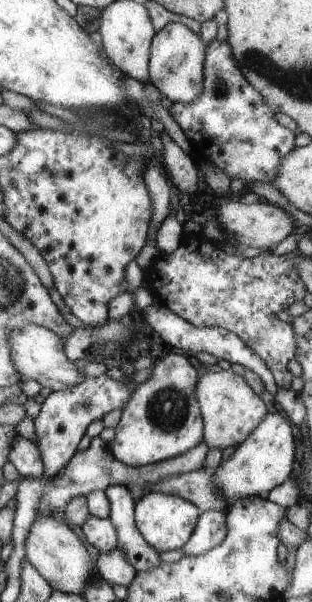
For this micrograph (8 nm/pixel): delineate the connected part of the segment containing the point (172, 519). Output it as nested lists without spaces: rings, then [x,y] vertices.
[[[153,490],[134,506],[134,521],[144,539],[158,552],[177,550],[192,537],[202,510],[180,496],[166,495]]]

